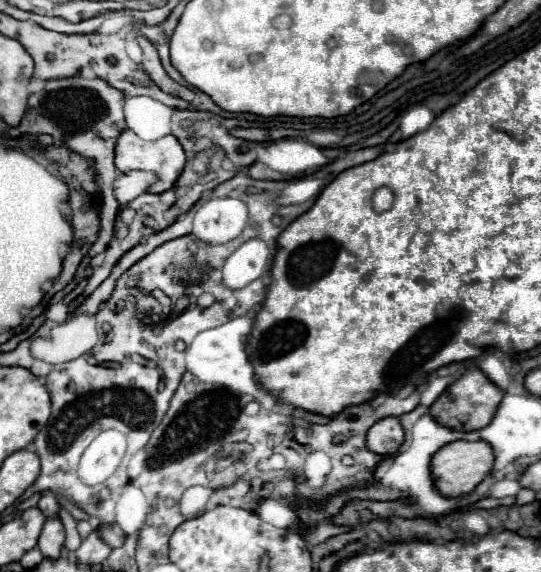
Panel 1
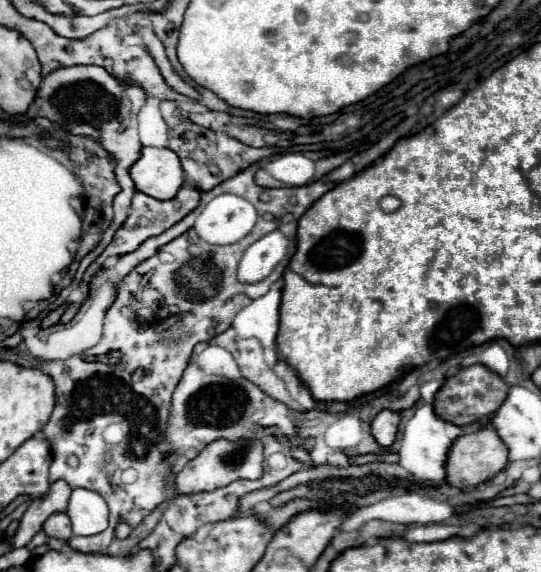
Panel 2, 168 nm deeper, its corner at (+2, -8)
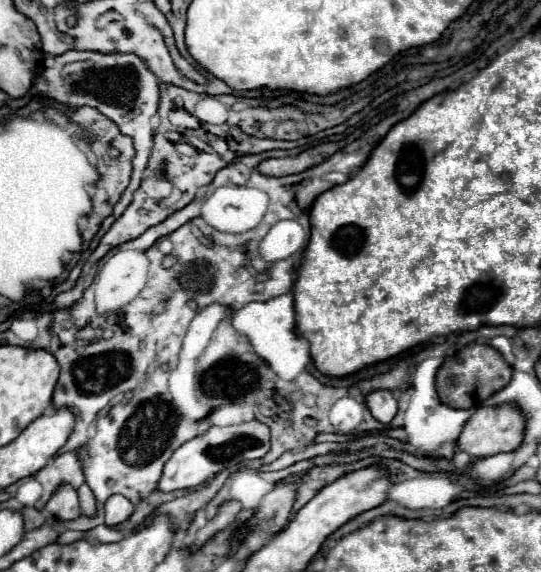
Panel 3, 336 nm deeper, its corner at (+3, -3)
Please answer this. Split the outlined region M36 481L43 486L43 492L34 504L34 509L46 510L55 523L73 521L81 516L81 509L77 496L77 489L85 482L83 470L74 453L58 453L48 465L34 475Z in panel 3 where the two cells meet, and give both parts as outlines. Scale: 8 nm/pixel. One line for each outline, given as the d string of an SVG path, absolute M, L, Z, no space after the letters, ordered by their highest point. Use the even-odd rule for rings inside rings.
M58 453L48 465L34 475L36 481L43 486L43 492L34 504L34 509L44 510L45 504L53 497L62 484L78 489L85 482L83 470L74 453Z
M62 484L53 497L45 504L45 510L55 523L73 521L81 516L77 490L68 484Z

